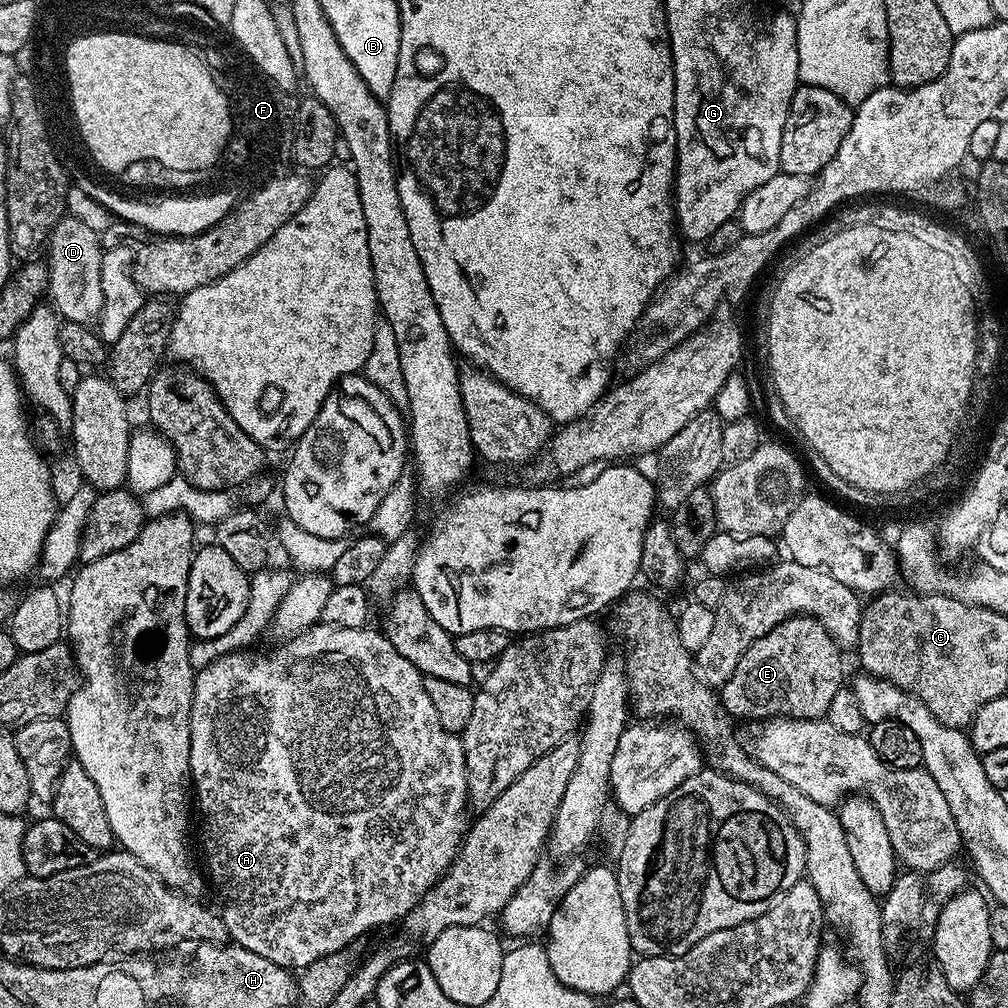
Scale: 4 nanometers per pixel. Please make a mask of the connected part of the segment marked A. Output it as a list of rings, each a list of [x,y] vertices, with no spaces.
[[[321,622],[277,643],[280,645],[265,656],[251,656],[248,650],[231,652],[195,673],[190,714],[190,770],[194,804],[200,807],[204,819],[200,824],[200,840],[204,843],[202,864],[211,887],[212,884],[216,887],[224,903],[219,913],[231,943],[254,950],[254,954],[262,954],[262,958],[270,958],[270,962],[289,970],[306,969],[326,954],[345,951],[351,940],[371,928],[403,921],[456,861],[462,837],[470,827],[464,741],[438,722],[419,670],[394,650],[383,631],[375,632],[374,628],[339,628]]]

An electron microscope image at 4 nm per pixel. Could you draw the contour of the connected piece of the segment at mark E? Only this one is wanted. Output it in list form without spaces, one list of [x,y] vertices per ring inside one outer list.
[[[792,616],[783,620],[774,630],[762,634],[742,654],[734,674],[722,685],[718,695],[729,717],[745,716],[748,720],[763,722],[773,716],[789,716],[795,720],[819,720],[827,717],[830,701],[840,688],[845,687],[844,664],[840,661],[842,649],[832,635],[813,616]]]

